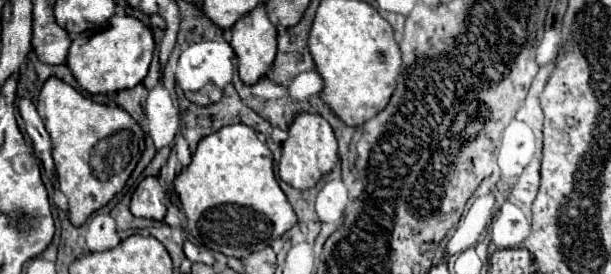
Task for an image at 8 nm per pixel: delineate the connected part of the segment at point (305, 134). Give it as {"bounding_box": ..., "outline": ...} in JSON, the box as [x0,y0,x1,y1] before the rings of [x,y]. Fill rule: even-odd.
{"bounding_box":[278,112,338,190],"outline":[[[298,112],[298,116],[294,116],[294,122],[288,128],[288,138],[282,144],[282,158],[278,164],[280,178],[294,188],[306,190],[316,186],[324,174],[332,172],[336,162],[338,162],[338,144],[328,120],[324,120],[320,114]]]}

